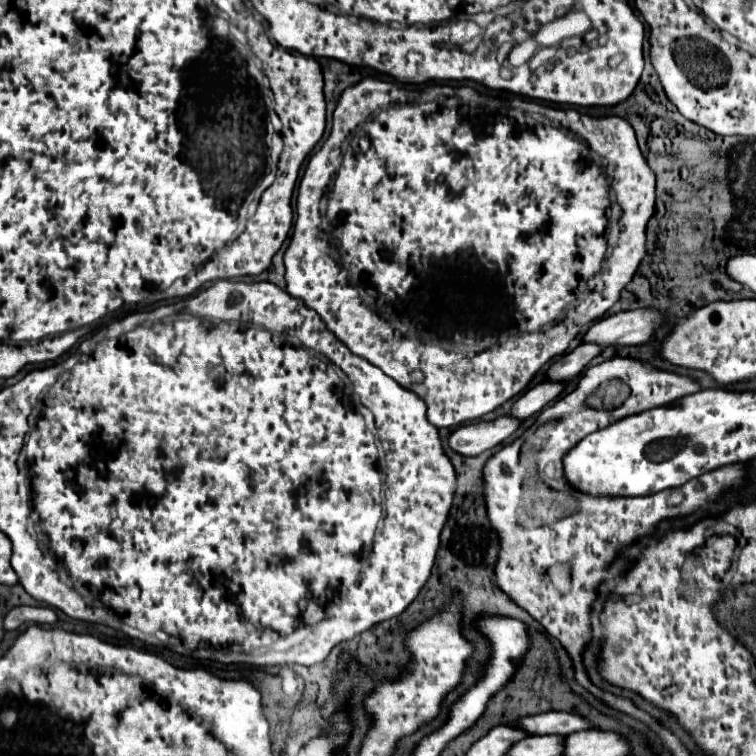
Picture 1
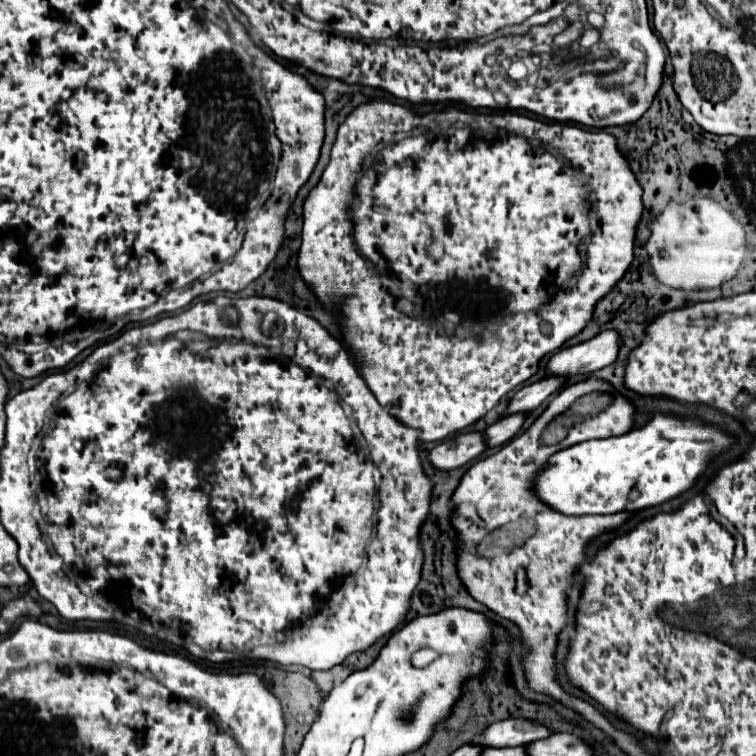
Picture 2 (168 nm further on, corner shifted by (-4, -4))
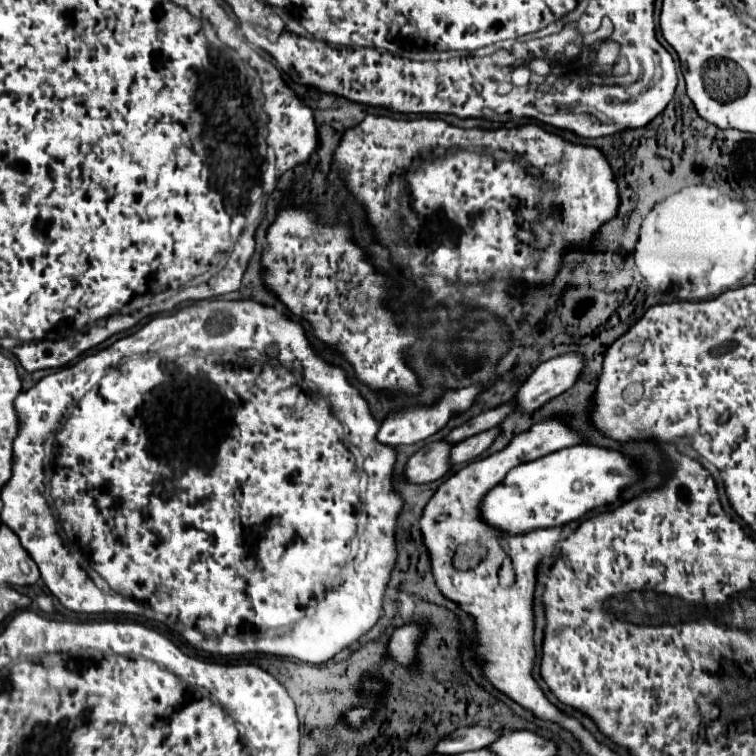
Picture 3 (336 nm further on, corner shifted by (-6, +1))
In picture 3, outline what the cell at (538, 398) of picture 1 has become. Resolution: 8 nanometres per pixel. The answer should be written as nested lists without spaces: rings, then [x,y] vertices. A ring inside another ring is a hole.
[[[494,427],[494,429],[482,431],[478,435],[472,435],[470,439],[464,439],[458,445],[454,445],[452,447],[452,465],[462,465],[462,463],[468,463],[468,461],[480,457],[494,443],[494,439],[498,437],[498,431],[500,429]]]

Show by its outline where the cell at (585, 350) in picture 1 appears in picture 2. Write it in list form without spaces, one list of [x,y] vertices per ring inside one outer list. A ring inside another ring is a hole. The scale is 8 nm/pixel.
[[[546,376],[530,386],[524,386],[520,392],[516,392],[516,396],[508,402],[508,408],[504,412],[504,416],[508,414],[518,414],[518,412],[532,412],[534,408],[538,408],[544,400],[548,400],[554,392],[558,392],[562,388],[566,380],[564,378],[554,378],[554,376]]]

